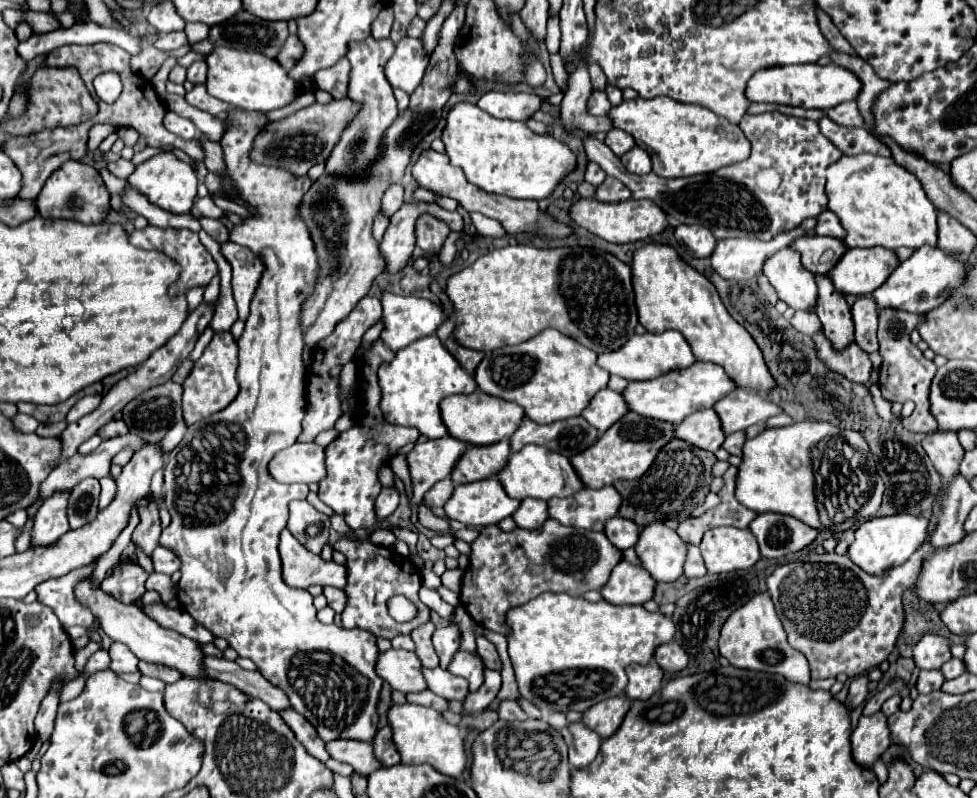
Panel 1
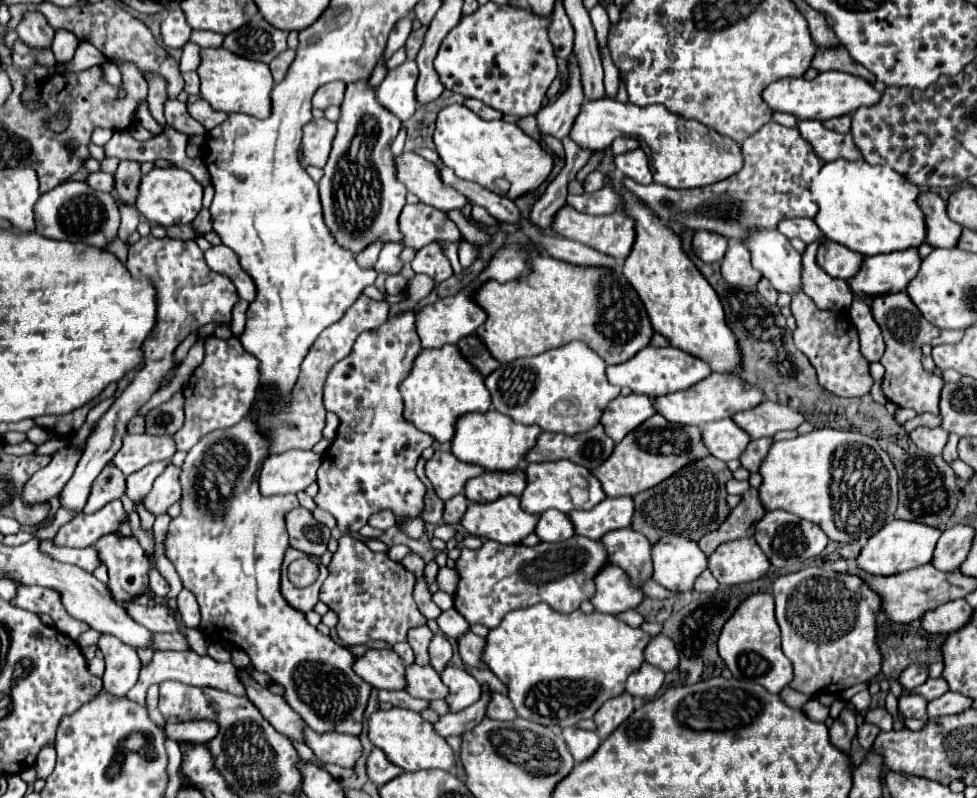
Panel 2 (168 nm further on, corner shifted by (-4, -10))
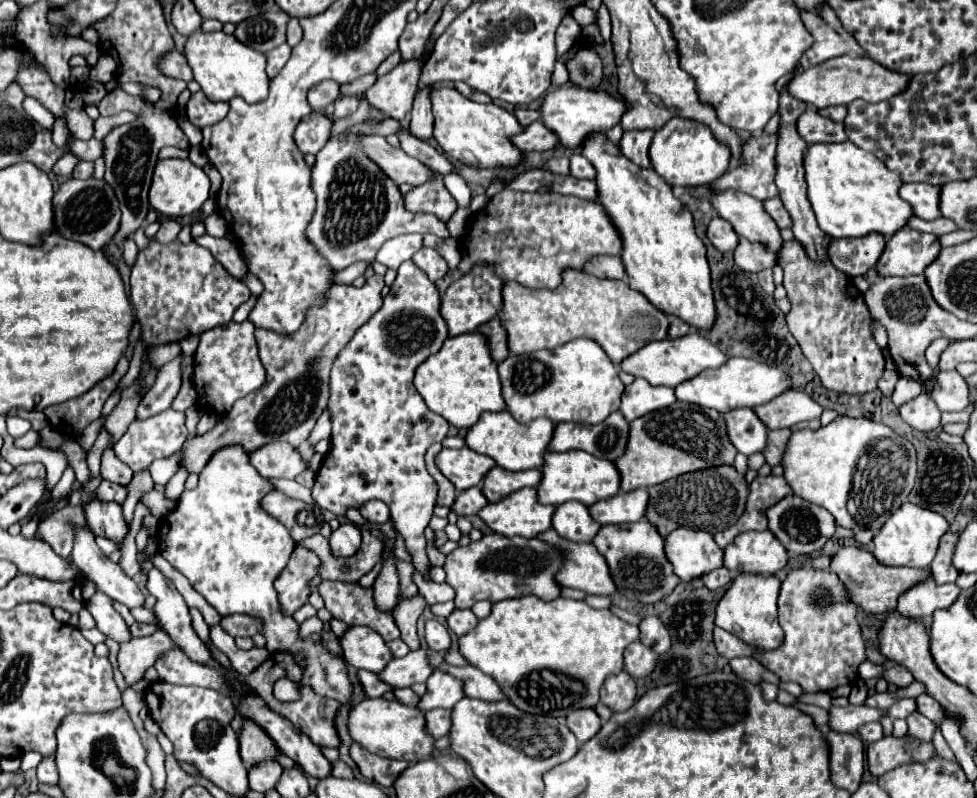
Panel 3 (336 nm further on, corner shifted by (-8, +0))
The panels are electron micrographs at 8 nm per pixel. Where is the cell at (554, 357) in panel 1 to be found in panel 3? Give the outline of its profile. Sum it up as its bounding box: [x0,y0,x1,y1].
[498,338,624,424]

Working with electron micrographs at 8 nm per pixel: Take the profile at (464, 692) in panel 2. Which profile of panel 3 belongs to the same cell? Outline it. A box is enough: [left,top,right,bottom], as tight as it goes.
[420,670,464,710]

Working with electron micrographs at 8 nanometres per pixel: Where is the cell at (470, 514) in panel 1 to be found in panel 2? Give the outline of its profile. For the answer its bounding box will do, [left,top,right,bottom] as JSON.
[462,496,538,544]

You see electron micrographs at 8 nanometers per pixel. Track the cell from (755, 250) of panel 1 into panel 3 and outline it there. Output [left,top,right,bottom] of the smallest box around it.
[734,238,776,272]

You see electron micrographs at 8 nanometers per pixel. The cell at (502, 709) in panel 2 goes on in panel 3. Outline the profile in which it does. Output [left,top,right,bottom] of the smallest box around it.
[440,664,506,702]

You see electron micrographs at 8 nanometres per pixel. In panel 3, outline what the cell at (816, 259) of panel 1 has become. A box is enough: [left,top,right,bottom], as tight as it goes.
[828,234,886,276]

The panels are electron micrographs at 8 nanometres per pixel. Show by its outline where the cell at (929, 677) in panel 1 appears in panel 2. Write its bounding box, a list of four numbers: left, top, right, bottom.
[898,696,926,720]

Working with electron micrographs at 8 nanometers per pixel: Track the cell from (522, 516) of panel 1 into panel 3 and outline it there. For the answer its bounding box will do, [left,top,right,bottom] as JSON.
[552,502,600,542]

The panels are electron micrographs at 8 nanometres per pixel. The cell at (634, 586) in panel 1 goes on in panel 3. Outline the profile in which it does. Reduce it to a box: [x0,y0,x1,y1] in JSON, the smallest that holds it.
[540,528,616,596]

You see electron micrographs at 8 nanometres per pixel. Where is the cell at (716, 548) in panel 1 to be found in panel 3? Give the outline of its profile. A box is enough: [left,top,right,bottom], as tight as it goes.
[724,532,788,574]

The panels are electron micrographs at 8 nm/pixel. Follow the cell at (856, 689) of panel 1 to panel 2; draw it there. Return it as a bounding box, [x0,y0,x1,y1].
[830,710,856,756]

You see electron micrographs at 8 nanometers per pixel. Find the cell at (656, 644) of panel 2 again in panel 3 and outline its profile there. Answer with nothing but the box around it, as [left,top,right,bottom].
[640,616,672,654]

